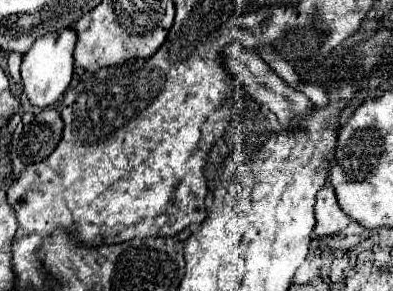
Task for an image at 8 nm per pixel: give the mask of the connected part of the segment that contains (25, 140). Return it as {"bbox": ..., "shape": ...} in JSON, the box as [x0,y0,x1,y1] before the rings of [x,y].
{"bbox":[18,107,64,165],"shape":[[[56,107],[40,109],[32,123],[26,125],[20,133],[18,141],[18,157],[24,165],[38,163],[46,159],[60,143],[62,139],[64,121],[60,117],[60,111]]]}

